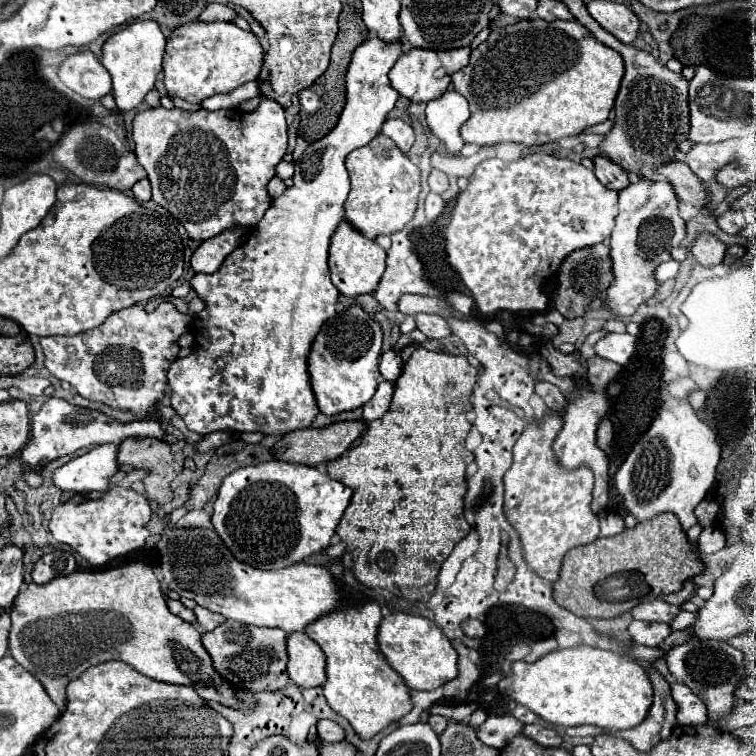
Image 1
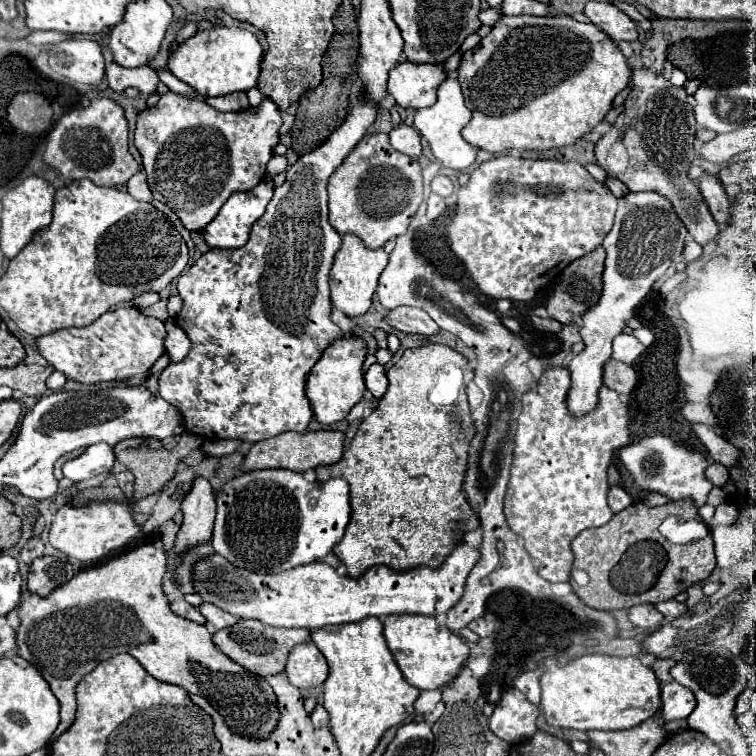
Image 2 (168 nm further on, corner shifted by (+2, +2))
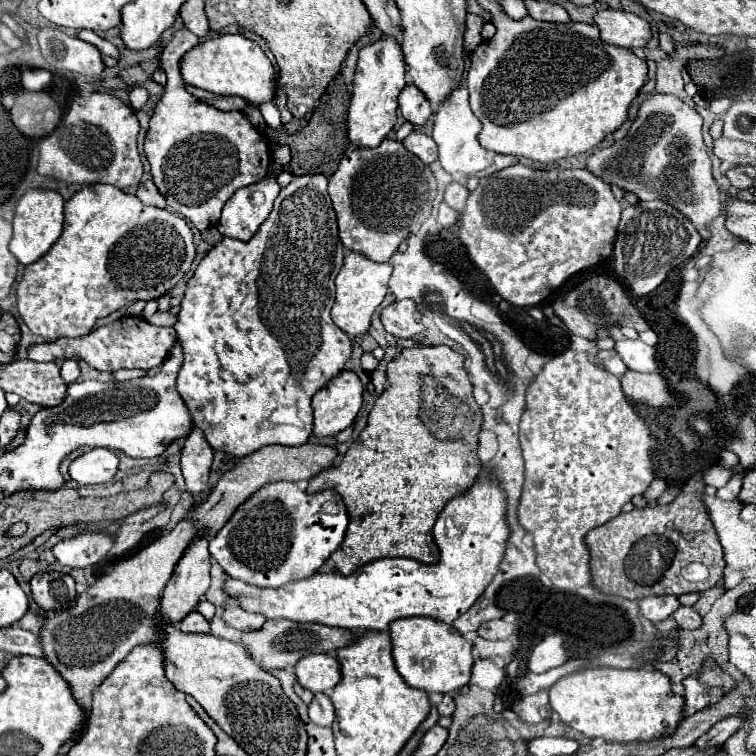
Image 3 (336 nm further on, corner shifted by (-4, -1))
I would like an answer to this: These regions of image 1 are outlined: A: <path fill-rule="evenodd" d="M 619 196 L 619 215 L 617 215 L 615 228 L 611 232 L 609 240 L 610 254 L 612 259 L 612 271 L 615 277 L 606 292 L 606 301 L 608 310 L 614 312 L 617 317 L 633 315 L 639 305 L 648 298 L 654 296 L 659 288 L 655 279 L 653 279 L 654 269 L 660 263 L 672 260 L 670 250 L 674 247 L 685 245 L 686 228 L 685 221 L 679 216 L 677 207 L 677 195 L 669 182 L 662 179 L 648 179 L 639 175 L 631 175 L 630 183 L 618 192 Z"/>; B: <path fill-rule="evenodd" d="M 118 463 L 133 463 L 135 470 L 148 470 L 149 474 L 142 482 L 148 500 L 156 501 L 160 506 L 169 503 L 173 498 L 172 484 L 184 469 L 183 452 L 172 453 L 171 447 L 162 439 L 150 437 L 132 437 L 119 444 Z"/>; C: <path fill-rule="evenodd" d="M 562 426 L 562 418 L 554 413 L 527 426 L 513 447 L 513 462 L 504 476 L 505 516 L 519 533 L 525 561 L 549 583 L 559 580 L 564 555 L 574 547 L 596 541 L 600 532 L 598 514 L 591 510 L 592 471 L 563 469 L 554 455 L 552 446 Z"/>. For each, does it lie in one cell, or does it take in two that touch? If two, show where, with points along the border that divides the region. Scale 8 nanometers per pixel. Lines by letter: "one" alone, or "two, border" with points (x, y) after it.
A: one
B: one
C: one

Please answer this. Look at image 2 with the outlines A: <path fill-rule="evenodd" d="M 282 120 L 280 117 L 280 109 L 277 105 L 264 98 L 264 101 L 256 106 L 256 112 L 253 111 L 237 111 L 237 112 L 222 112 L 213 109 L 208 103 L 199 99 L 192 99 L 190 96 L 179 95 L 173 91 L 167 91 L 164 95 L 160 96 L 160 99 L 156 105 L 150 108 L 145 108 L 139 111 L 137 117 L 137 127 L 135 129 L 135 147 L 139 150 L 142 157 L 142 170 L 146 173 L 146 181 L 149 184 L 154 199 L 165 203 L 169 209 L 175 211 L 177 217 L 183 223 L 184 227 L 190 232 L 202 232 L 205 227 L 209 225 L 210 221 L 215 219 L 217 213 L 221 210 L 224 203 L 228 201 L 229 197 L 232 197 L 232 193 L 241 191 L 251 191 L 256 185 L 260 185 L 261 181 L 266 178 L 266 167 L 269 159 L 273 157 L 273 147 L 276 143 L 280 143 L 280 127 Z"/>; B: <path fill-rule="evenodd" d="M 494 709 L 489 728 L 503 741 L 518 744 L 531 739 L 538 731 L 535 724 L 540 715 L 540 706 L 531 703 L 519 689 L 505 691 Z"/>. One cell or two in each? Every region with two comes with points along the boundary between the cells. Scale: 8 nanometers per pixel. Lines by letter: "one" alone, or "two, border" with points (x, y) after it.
A: one
B: one

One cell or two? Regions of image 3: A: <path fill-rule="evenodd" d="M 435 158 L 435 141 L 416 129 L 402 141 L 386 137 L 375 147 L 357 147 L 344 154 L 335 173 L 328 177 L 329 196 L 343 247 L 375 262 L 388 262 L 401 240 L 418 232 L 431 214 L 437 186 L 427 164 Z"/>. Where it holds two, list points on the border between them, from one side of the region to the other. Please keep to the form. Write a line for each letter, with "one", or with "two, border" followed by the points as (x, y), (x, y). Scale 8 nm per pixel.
A: two, border (401, 141), (400, 143), (408, 151), (414, 153), (426, 164)

